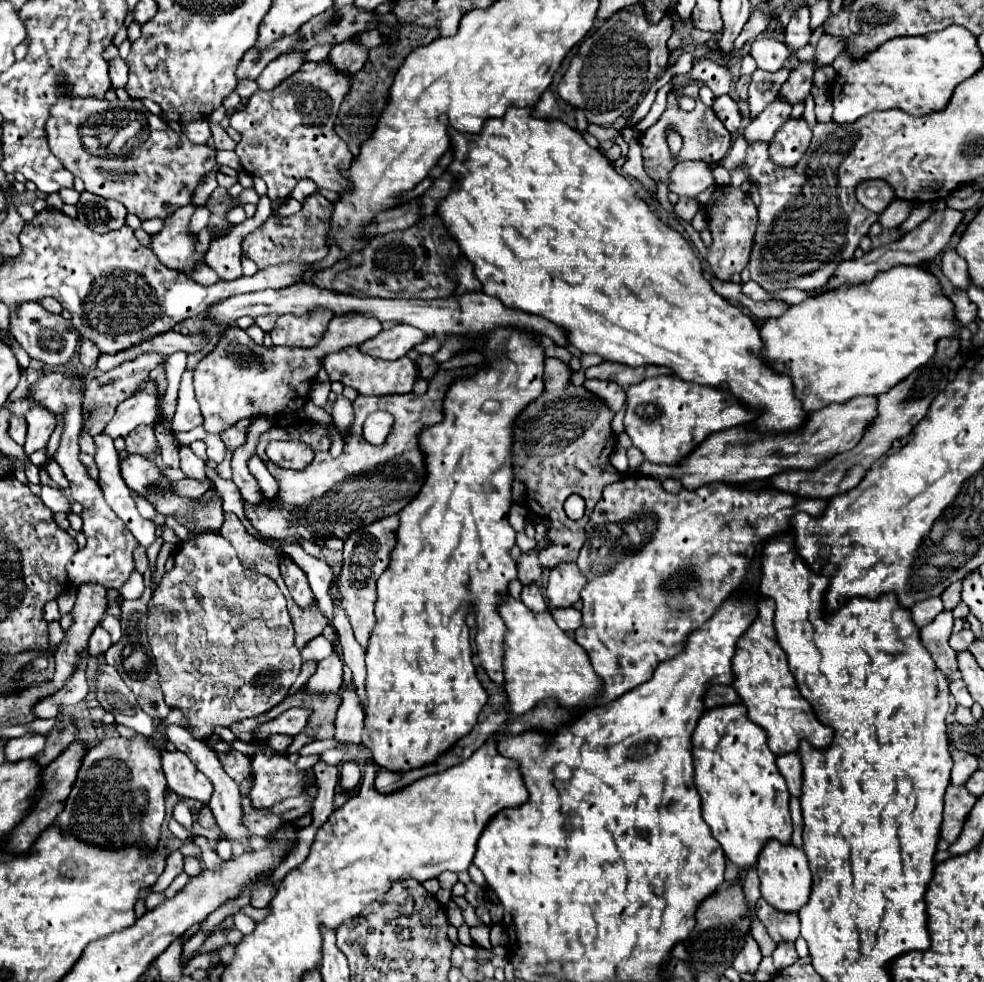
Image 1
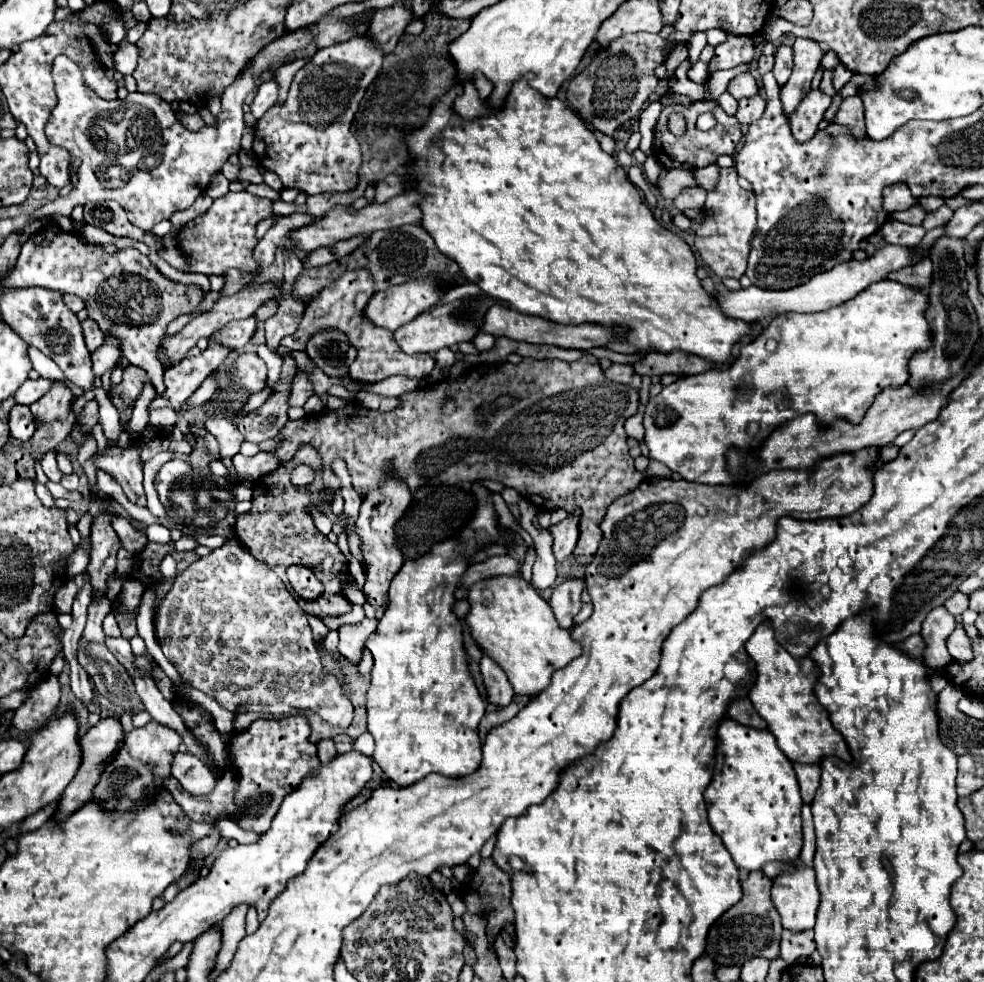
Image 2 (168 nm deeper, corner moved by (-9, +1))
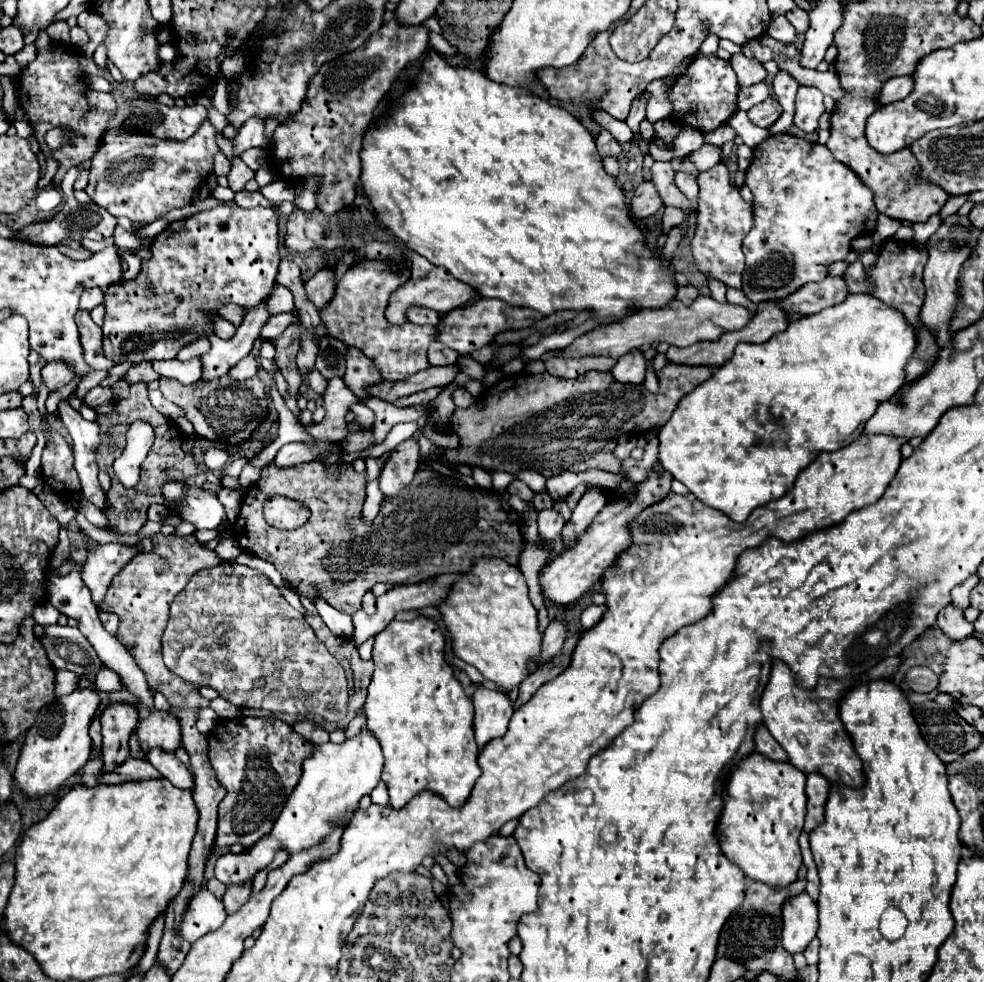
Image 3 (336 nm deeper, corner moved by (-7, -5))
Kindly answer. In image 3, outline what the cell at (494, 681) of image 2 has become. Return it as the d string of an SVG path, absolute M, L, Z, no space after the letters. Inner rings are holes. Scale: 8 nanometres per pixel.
M416 616L410 622L390 622L386 630L376 634L374 638L372 662L376 670L368 686L364 712L366 712L366 728L372 734L376 734L376 740L380 742L384 752L386 762L382 770L382 780L388 784L390 804L394 808L402 808L422 790L440 794L444 800L448 800L450 806L462 806L470 796L472 786L482 774L476 762L480 748L488 740L504 736L508 722L514 714L510 698L504 692L488 688L476 688L472 706L472 700L464 694L450 664L444 660L444 652L446 652L446 638L436 620L428 616Z

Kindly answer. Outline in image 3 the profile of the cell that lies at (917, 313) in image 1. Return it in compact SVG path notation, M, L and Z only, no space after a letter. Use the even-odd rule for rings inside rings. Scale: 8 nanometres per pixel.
M850 294L842 304L824 308L816 316L796 318L768 342L740 342L734 354L738 362L730 360L720 366L704 384L684 396L672 418L660 426L658 462L706 506L744 522L754 508L790 490L798 472L820 452L838 450L860 436L878 402L904 386L906 364L914 348L916 330L904 320L904 314L870 294Z

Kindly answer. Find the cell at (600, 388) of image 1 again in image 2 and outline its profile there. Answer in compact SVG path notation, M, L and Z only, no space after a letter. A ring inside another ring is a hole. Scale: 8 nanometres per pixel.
M612 364L612 366L606 370L606 378L610 378L612 382L620 382L620 384L634 386L636 390L638 390L640 384L642 384L642 378L634 372L634 368L632 368L630 364Z

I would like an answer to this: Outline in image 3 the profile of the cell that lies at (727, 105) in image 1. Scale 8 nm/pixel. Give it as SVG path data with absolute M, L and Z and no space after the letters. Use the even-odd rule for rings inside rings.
M768 98L768 100L760 102L760 104L756 104L754 108L750 108L748 110L748 118L750 118L752 124L756 124L760 128L768 128L770 124L774 124L778 120L780 112L782 112L782 108L780 108L778 100L776 98Z

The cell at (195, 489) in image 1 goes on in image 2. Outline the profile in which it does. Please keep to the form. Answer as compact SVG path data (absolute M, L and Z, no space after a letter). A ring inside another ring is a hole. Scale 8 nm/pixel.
M258 452L258 454L252 456L252 458L246 458L246 456L238 454L238 456L234 458L234 466L236 466L238 474L240 474L240 480L244 480L246 474L252 476L254 480L258 480L258 478L266 476L268 472L278 470L278 468L282 466L282 462L280 462L280 458L278 458L276 454L272 454L272 452Z

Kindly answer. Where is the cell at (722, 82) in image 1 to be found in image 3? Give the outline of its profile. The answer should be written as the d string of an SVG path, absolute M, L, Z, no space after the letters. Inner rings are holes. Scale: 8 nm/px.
M764 82L740 88L740 96L738 96L738 108L740 110L750 110L752 106L764 102L770 96L770 88Z

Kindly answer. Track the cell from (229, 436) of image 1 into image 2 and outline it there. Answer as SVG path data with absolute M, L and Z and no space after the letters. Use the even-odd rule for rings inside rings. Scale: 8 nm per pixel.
M286 354L280 380L274 386L268 400L260 408L256 408L258 412L250 412L238 424L238 430L246 436L248 442L260 444L268 438L274 438L284 428L284 424L288 422L288 396L290 396L296 370L298 370L296 360L290 354Z

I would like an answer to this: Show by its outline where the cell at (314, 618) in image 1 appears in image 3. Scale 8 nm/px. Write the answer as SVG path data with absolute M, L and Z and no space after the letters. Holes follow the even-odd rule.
M306 462L288 470L274 468L268 464L262 468L260 480L246 490L242 498L242 510L238 520L232 526L232 534L238 540L240 548L246 554L254 554L258 558L264 558L276 566L276 570L284 576L288 584L294 584L294 588L300 594L306 594L310 600L314 594L322 596L332 608L354 614L360 604L366 590L370 590L376 582L386 584L418 584L426 578L446 574L446 572L468 572L472 570L474 562L478 558L500 558L508 564L516 566L520 556L504 556L512 552L520 552L520 528L518 520L512 520L512 512L508 506L502 506L502 500L498 494L482 496L474 490L464 490L464 482L458 480L454 474L448 474L450 470L434 470L434 468L422 468L416 472L414 482L402 490L402 494L394 498L386 498L382 502L382 508L372 524L366 524L360 516L362 504L366 498L364 488L364 474L356 474L350 464L344 464L342 476L338 480L330 480L324 472L324 466L320 462ZM272 494L286 496L304 508L310 510L308 522L294 530L278 530L270 526L264 518L264 504Z

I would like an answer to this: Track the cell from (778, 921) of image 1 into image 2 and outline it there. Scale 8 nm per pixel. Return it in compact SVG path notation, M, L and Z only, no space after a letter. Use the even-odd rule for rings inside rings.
M784 930L780 940L780 950L786 964L794 964L798 958L808 958L816 950L814 932L804 930L802 934L794 934L790 930Z

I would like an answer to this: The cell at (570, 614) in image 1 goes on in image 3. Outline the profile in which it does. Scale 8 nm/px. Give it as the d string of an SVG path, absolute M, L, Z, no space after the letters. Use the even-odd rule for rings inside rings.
M588 606L584 612L582 612L582 616L580 616L580 624L582 624L582 628L592 628L602 616L604 616L604 610L606 610L606 606Z

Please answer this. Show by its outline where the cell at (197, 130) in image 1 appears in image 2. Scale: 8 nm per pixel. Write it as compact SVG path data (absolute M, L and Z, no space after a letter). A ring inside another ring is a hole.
M182 114L180 116L180 124L186 128L186 130L200 130L204 126L204 120L200 118L200 114Z

